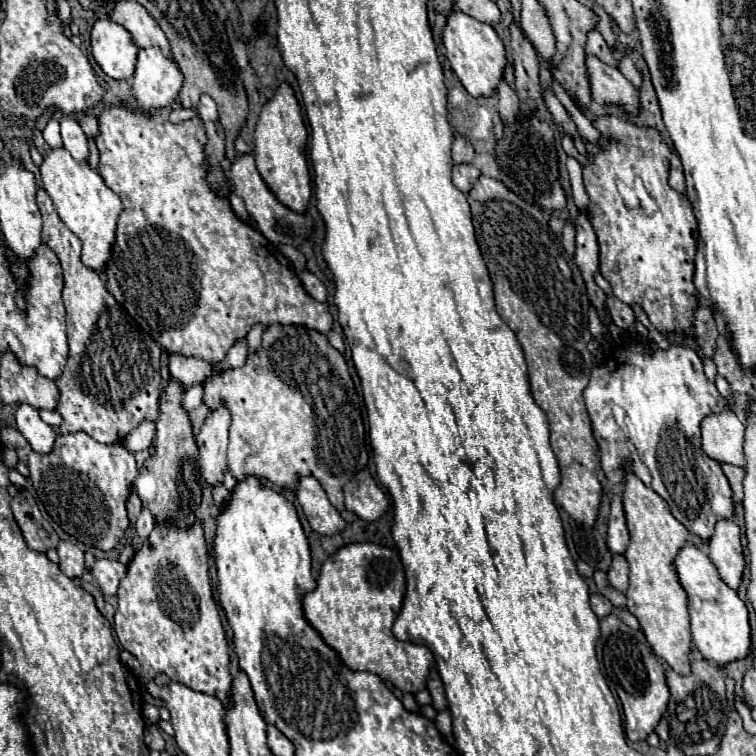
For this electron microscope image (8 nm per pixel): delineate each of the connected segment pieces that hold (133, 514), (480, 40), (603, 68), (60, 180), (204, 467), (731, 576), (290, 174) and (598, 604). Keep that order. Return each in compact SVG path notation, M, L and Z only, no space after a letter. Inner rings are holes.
M131 493L131 495L129 495L129 503L127 503L127 511L129 511L131 525L133 525L133 521L137 519L137 515L139 515L139 511L141 511L141 507L143 507L143 503L141 503L141 499L137 497L137 493Z
M455 11L447 17L447 25L443 29L443 45L447 49L447 59L451 63L453 73L463 83L471 97L489 97L497 89L503 79L503 71L507 65L503 41L497 37L495 29L487 23L481 23L461 11Z
M587 55L587 73L591 83L591 97L599 105L617 105L623 107L629 115L641 113L639 93L615 67L605 65L593 55Z
M53 149L41 165L43 189L51 197L61 221L83 241L81 261L85 267L103 273L109 259L111 247L115 243L117 217L123 211L123 203L117 193L113 193L101 179L97 171L89 167L89 163L77 163L67 149Z
M219 407L211 411L205 425L197 435L199 447L199 469L201 477L209 487L223 483L223 473L227 471L227 441L229 441L229 425L231 415L227 407Z
M719 521L713 537L709 539L709 549L713 553L713 565L717 567L719 577L737 591L745 571L739 525L733 521Z
M281 83L277 93L263 105L261 117L255 129L255 161L263 181L293 211L305 211L311 199L311 175L305 157L307 129L301 117L301 107L297 103L295 91L289 83Z
M591 595L591 609L593 609L593 613L601 619L601 617L605 617L605 615L609 615L609 613L613 611L613 605L611 605L611 601L609 601L607 597L603 597L603 595Z

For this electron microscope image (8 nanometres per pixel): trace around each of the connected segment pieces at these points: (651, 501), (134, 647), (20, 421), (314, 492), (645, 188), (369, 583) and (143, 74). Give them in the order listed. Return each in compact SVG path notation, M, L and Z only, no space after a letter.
M627 471L627 481L623 485L623 507L627 517L627 527L631 533L631 543L625 551L629 561L629 589L627 589L627 609L637 617L639 627L651 645L653 653L661 657L675 673L691 673L691 629L689 629L689 609L687 593L679 583L673 559L681 547L689 543L689 531L667 511L667 503L647 489L641 479Z
M175 523L169 527L155 525L149 539L143 543L139 553L127 567L127 579L121 579L117 591L117 611L115 611L115 633L123 649L133 653L141 663L141 677L145 681L155 679L165 673L171 681L183 683L193 691L215 695L221 703L231 701L233 677L229 673L229 653L227 639L221 625L219 609L211 595L209 585L209 553L203 537L201 523L195 523L187 531L181 531Z
M19 405L17 409L17 429L23 433L23 437L29 441L33 451L37 453L49 453L55 443L55 429L43 423L39 417L39 411L31 405Z
M303 477L297 489L297 499L303 507L303 513L313 527L313 531L321 535L341 533L347 523L339 515L339 511L329 503L323 487L315 477Z
M599 117L593 125L613 139L613 143L603 145L599 155L589 155L591 163L583 167L583 183L591 199L587 215L599 239L599 271L609 281L613 295L631 307L639 305L659 333L691 331L699 305L693 285L699 231L687 195L677 193L667 183L671 151L657 129L637 127L625 119L609 117Z
M353 543L331 555L319 573L317 589L307 593L303 609L307 621L319 631L323 641L339 653L343 663L355 671L371 671L393 683L403 693L425 689L433 653L425 645L399 641L391 627L401 611L405 595L405 571L399 553L375 545Z
M159 47L139 51L131 91L141 109L163 109L173 105L183 85L183 73L175 61L163 57Z

